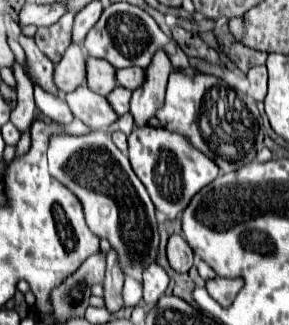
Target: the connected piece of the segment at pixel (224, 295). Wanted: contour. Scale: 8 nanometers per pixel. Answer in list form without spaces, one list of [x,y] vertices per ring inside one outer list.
[[[215,276],[205,282],[205,288],[211,298],[215,298],[223,308],[229,308],[237,296],[237,292],[243,288],[241,278],[221,278]]]

